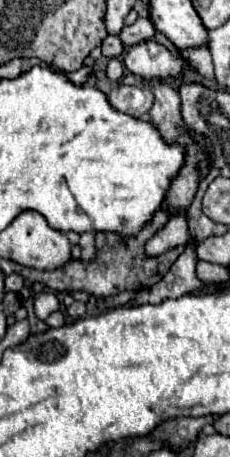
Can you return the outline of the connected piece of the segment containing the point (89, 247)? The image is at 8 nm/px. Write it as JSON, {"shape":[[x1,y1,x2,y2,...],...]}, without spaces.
{"shape":[[83,233,79,245,81,245,81,259,93,261,93,257,95,257,95,233]]}

